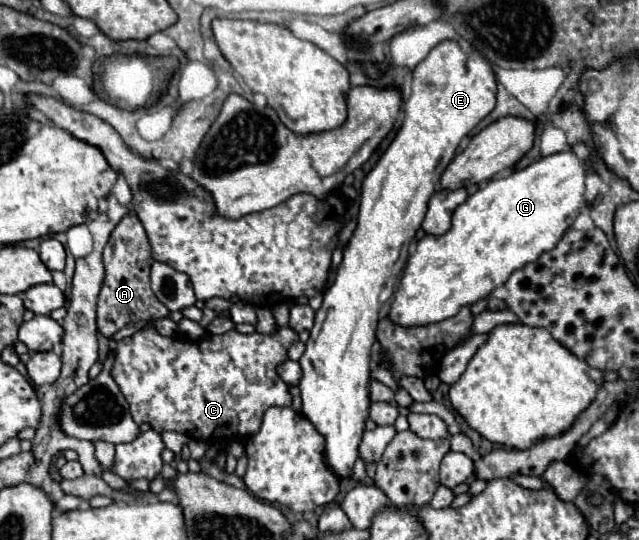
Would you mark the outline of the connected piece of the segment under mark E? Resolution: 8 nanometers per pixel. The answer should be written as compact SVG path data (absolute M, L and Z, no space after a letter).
M441 41L413 71L413 91L405 101L405 119L379 163L367 173L361 189L359 223L343 251L343 261L337 269L333 287L329 287L321 309L315 313L315 325L311 337L305 343L307 349L299 359L303 372L299 382L302 399L301 412L325 439L323 461L339 477L349 477L359 457L359 443L365 433L365 421L369 417L369 383L371 383L371 347L375 343L375 331L379 311L385 301L391 299L399 275L409 257L409 247L427 211L427 201L433 195L445 167L455 157L459 141L495 107L497 81L491 63L483 55L465 55L457 41Z

